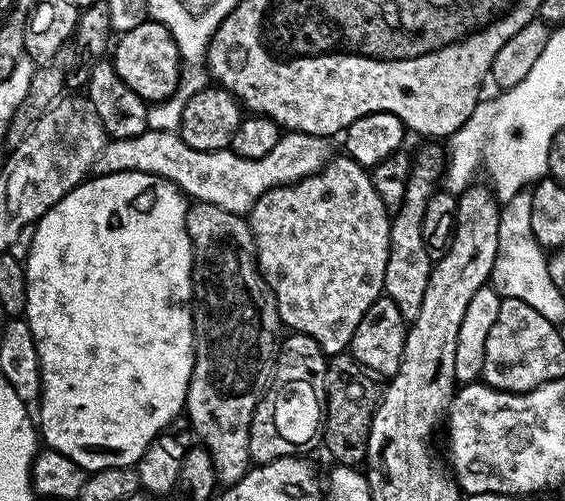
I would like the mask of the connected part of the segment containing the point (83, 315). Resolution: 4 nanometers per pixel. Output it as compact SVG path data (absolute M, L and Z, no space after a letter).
M147 172L98 174L79 183L71 192L63 195L32 227L33 239L29 242L29 255L23 260L25 275L27 276L27 304L25 305L23 317L29 323L31 336L35 336L35 348L39 352L39 364L41 365L41 397L39 399L41 422L39 418L39 434L48 449L63 452L63 456L75 460L75 464L79 464L87 472L106 470L116 466L136 467L137 463L141 461L143 452L151 444L151 440L155 440L155 436L176 419L173 417L177 413L180 415L185 409L185 397L189 391L189 381L193 371L193 312L190 306L193 300L193 245L189 239L189 229L187 228L187 212L189 207L190 203L187 201L186 195L182 194L181 189L174 182L167 180L163 176L155 176Z

